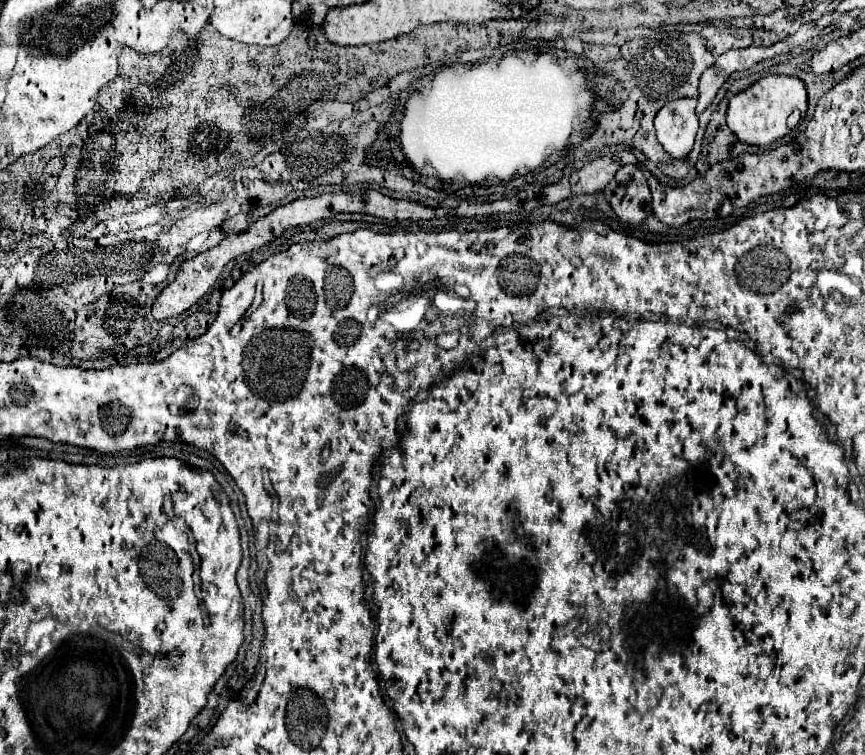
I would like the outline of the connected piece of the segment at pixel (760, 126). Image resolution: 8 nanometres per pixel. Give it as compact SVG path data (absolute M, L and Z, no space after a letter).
M770 74L730 100L726 122L740 142L752 144L752 146L768 146L776 140L782 140L786 134L790 134L790 128L786 126L786 118L794 110L800 110L800 112L808 110L808 98L806 98L804 84L792 76Z

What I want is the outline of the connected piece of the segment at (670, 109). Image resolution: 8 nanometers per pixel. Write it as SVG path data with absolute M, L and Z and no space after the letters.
M696 98L668 102L654 118L658 142L676 160L686 158L694 146L698 132L698 116L694 112L696 102Z

